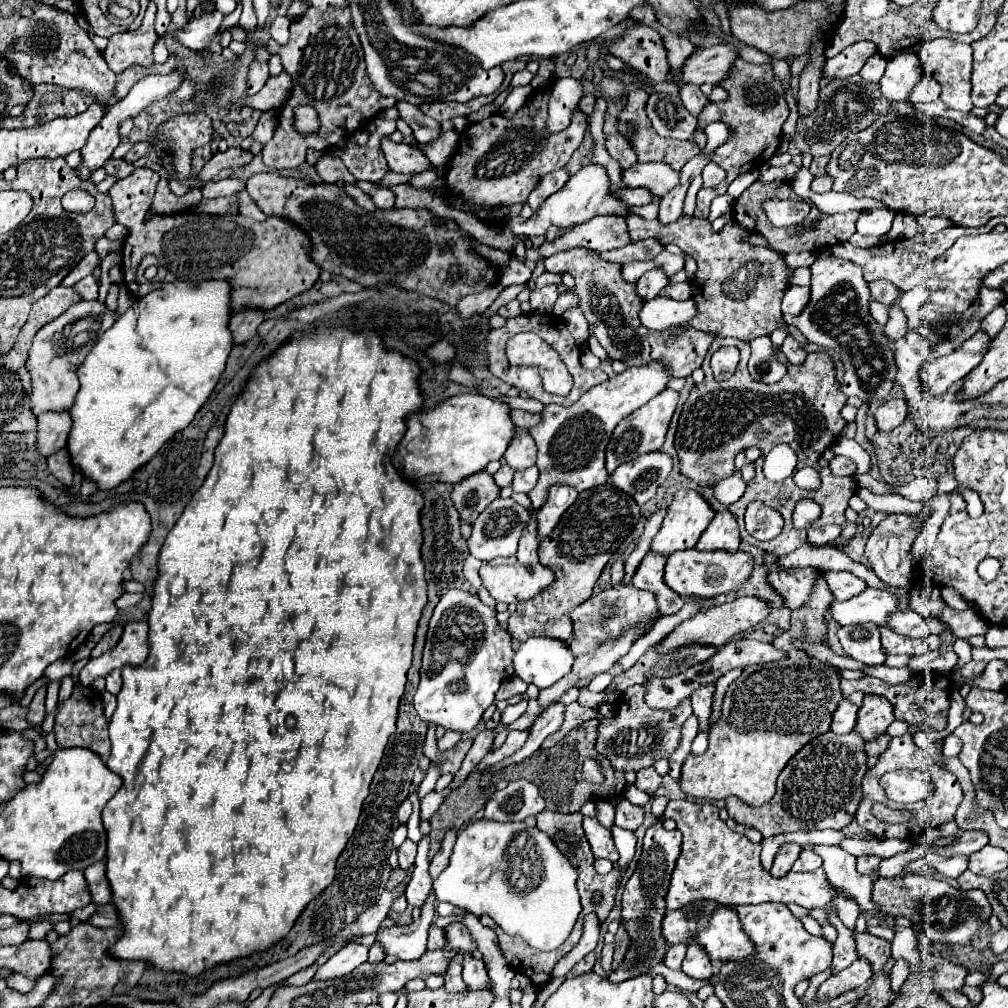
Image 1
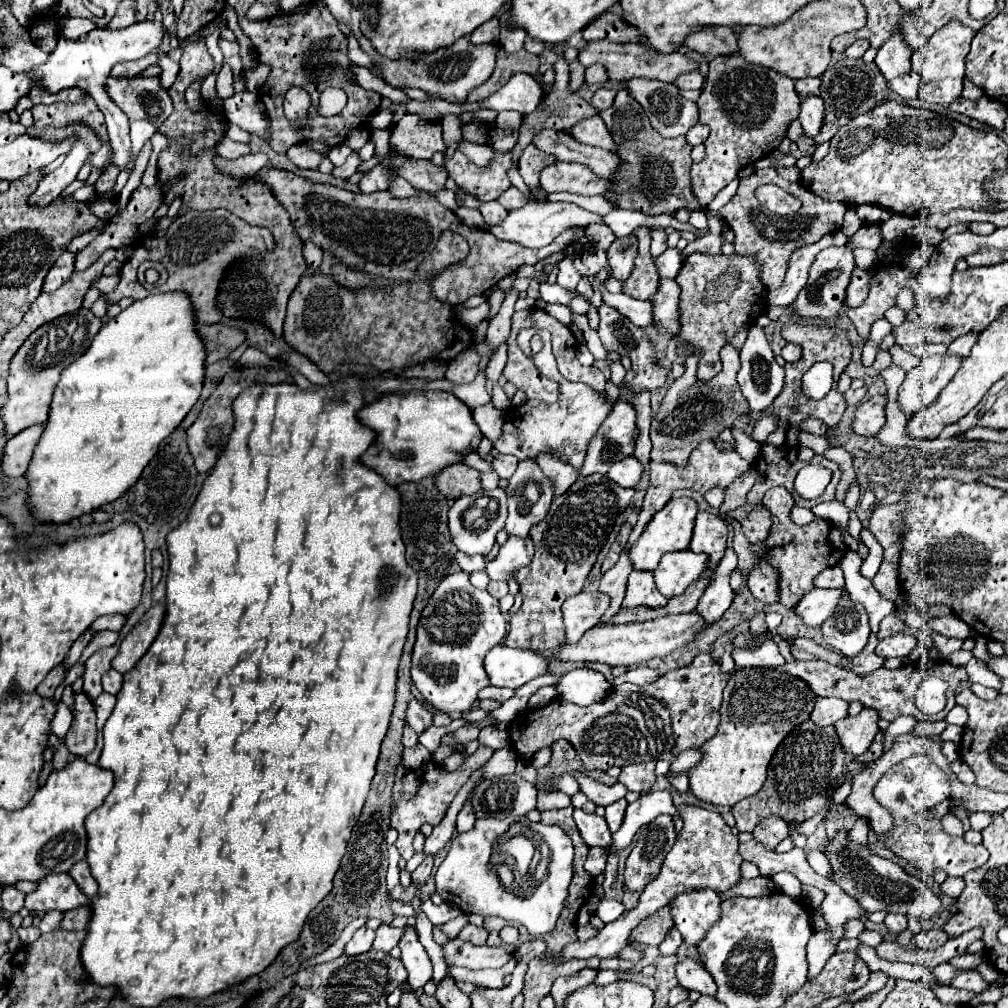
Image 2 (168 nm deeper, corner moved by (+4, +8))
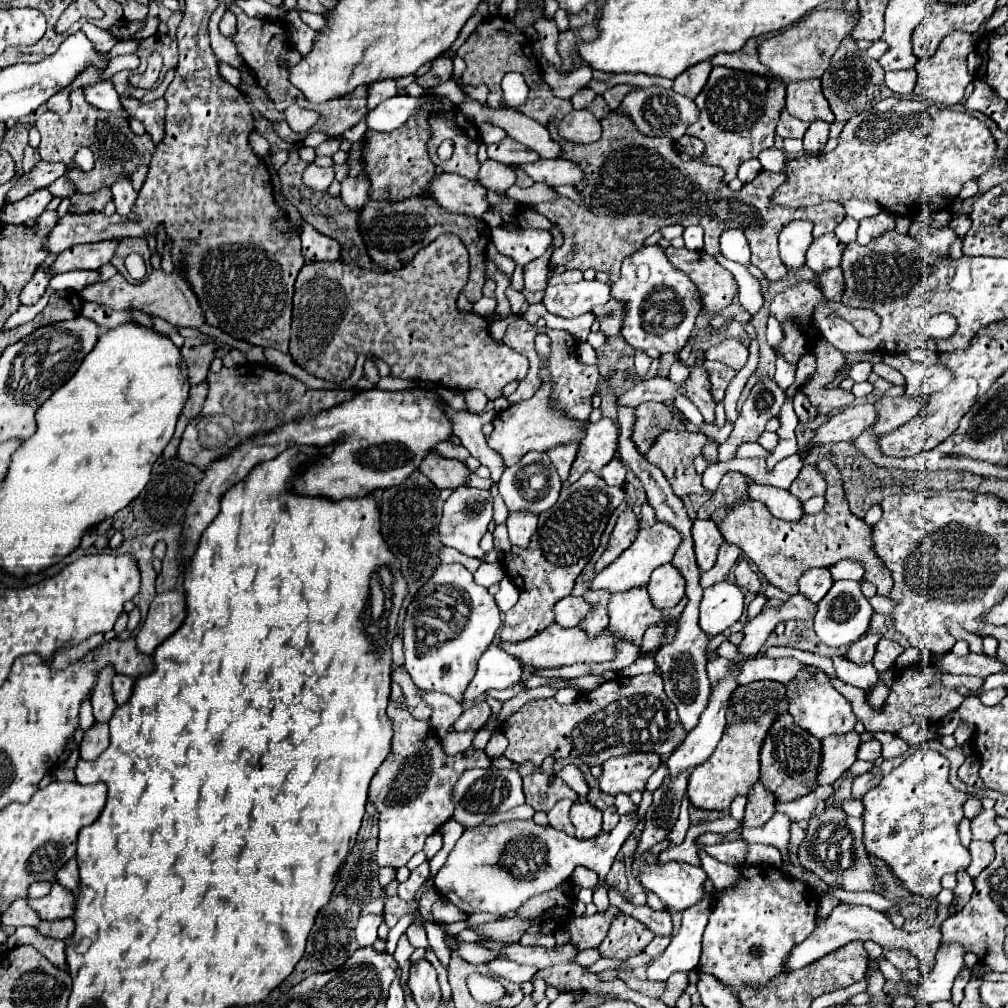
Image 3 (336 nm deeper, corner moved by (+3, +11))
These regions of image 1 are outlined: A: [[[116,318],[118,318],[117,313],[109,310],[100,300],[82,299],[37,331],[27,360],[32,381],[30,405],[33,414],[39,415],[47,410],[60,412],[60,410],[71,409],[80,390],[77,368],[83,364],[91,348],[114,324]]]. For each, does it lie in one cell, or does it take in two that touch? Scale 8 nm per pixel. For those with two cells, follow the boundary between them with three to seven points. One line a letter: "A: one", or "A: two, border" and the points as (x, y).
A: one

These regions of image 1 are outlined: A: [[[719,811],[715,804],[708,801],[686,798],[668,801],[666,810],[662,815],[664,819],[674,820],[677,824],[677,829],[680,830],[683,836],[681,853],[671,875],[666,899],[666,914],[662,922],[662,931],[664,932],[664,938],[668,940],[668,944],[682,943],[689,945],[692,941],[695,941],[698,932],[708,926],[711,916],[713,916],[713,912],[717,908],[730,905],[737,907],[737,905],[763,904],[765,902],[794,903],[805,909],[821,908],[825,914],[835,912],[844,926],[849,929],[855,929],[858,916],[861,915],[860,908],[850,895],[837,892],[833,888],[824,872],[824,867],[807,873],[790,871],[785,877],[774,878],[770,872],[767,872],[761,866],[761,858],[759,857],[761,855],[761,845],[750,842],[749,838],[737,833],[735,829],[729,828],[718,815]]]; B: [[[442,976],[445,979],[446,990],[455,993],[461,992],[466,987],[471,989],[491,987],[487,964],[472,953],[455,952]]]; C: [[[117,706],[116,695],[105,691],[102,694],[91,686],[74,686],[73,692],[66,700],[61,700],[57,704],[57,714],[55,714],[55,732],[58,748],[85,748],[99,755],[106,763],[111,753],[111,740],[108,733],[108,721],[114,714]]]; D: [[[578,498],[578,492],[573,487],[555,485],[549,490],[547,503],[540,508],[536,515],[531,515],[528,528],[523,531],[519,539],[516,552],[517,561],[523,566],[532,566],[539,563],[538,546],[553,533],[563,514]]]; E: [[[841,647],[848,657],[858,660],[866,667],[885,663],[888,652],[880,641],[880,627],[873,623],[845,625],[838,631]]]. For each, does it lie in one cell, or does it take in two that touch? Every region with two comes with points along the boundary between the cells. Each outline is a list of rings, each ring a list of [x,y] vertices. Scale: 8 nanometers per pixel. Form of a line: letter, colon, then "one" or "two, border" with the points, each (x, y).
A: two, border (723, 905), (712, 899), (697, 899), (677, 909), (666, 909)
B: two, border (464, 953), (461, 961), (461, 976), (466, 986)
C: two, border (102, 694), (103, 713), (109, 719)
D: two, border (536, 515), (536, 538), (539, 543)
E: one

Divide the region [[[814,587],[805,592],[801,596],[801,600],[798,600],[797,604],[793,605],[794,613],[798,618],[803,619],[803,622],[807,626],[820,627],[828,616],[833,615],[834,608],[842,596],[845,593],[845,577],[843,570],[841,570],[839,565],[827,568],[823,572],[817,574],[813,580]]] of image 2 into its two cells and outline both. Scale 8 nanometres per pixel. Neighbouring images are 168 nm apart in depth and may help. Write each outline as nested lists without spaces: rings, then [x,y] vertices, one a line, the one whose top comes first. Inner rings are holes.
[[[839,565],[827,568],[815,576],[813,585],[824,589],[844,589],[845,577],[843,570]]]
[[[813,587],[809,592],[805,592],[793,605],[794,613],[798,618],[803,619],[807,626],[820,627],[828,616],[833,615],[834,608],[842,596],[845,589],[824,589]]]

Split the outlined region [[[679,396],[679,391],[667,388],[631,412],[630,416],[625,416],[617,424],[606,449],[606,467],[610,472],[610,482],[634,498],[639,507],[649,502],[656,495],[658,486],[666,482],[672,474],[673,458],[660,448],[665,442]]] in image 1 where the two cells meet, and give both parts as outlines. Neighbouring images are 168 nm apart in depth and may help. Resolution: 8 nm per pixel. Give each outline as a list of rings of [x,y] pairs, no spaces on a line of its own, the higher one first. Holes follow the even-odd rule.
[[[667,388],[660,392],[653,399],[642,404],[640,408],[631,412],[630,416],[625,416],[620,424],[613,431],[612,440],[606,449],[606,467],[612,473],[620,464],[629,463],[630,460],[636,460],[641,454],[660,450],[665,442],[669,422],[677,408],[680,393],[672,388]]]
[[[661,450],[641,454],[610,473],[610,482],[641,507],[656,495],[658,486],[670,478],[674,468],[671,457]]]

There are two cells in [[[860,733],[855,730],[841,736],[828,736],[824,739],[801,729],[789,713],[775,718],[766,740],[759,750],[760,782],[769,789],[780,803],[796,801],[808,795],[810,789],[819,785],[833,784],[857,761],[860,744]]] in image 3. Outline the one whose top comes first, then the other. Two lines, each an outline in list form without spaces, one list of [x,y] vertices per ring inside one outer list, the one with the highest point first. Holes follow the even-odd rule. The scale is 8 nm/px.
[[[789,713],[775,718],[770,731],[767,731],[766,740],[759,750],[760,782],[769,789],[780,803],[796,801],[808,795],[814,789],[818,777],[818,766],[822,760],[822,742],[819,737],[801,729]]]
[[[855,730],[841,736],[828,736],[821,739],[822,760],[818,766],[816,784],[833,784],[857,761],[860,744],[860,733]]]

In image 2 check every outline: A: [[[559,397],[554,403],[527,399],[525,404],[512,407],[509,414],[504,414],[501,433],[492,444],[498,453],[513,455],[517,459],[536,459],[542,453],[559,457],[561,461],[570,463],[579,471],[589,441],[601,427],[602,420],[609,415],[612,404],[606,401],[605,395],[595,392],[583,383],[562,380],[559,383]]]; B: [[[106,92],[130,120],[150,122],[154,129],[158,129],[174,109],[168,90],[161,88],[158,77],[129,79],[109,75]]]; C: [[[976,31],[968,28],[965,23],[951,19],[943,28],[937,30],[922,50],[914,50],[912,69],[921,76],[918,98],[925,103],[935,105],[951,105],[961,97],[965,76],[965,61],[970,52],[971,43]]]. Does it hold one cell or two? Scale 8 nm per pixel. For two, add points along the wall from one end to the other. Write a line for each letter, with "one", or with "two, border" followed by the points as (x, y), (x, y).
A: one
B: one
C: one

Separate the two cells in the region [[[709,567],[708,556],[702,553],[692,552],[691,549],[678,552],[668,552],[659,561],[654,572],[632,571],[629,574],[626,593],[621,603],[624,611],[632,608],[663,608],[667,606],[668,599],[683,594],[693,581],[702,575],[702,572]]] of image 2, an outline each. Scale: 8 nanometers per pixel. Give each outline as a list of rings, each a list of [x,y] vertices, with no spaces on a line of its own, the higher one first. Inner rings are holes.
[[[691,549],[668,552],[661,557],[653,572],[654,583],[662,596],[671,599],[683,594],[708,567],[708,556],[702,553]]]
[[[632,571],[629,574],[626,593],[621,603],[624,611],[632,608],[663,608],[668,599],[658,592],[654,583],[653,572]]]

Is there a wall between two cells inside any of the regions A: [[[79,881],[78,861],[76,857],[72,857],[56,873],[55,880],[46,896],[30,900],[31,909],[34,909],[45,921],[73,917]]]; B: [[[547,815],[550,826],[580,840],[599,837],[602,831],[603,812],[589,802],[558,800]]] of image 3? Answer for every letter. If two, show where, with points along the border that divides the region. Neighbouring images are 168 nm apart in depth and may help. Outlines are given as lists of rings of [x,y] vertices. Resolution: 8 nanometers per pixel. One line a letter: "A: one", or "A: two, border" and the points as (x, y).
A: two, border (54, 881), (57, 881), (66, 889), (69, 888), (76, 892)
B: two, border (573, 802), (568, 816), (573, 825), (575, 835)

